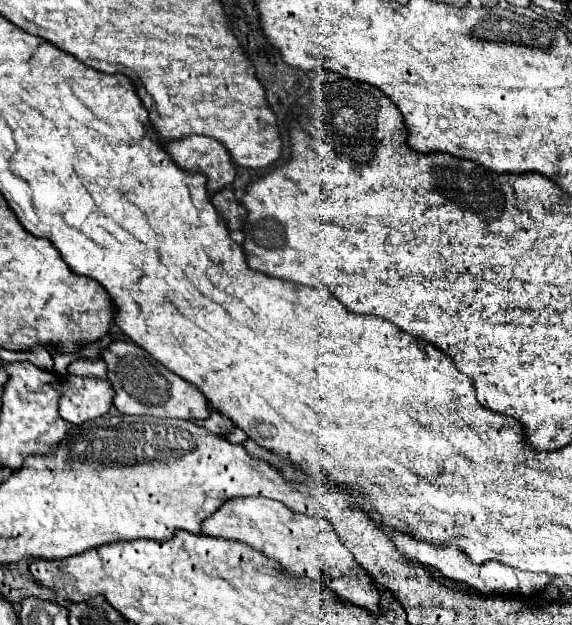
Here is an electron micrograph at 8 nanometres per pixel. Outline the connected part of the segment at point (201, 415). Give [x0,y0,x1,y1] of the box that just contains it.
[101,341,209,419]

